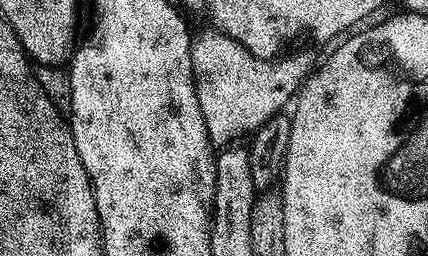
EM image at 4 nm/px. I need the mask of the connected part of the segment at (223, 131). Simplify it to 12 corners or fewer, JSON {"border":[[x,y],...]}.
{"border":[[217,28],[190,42],[215,149],[297,97],[311,65],[265,60]]}

